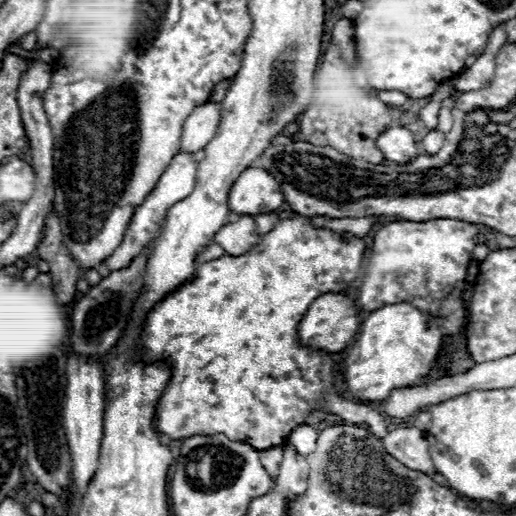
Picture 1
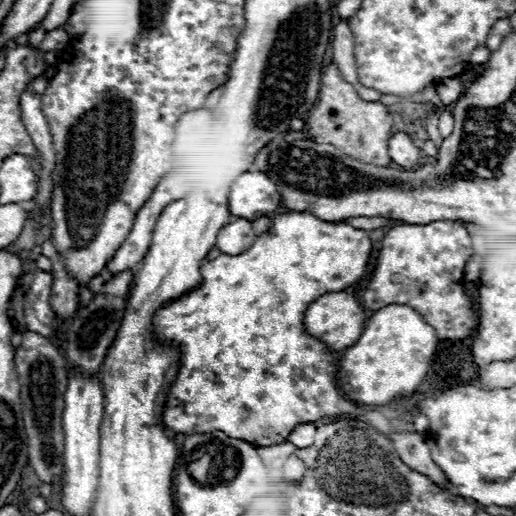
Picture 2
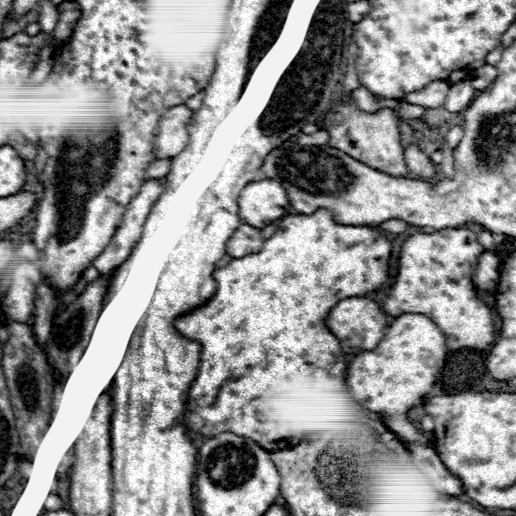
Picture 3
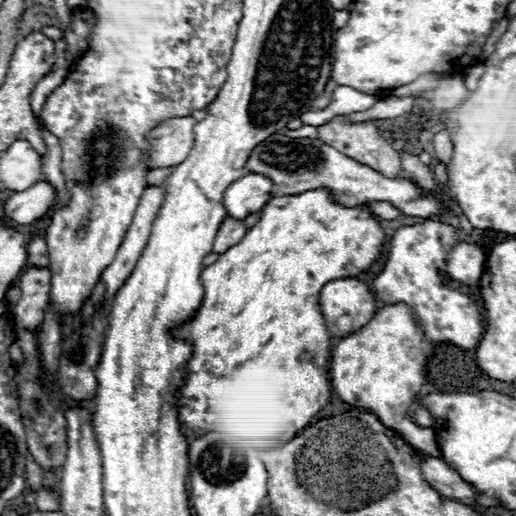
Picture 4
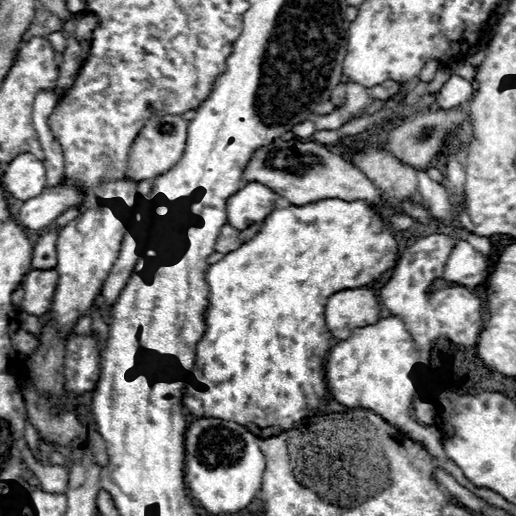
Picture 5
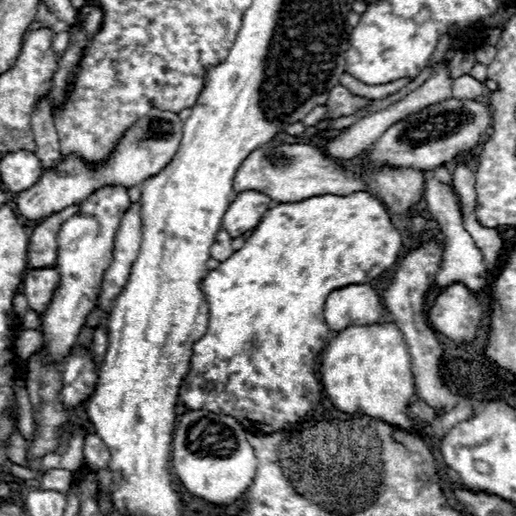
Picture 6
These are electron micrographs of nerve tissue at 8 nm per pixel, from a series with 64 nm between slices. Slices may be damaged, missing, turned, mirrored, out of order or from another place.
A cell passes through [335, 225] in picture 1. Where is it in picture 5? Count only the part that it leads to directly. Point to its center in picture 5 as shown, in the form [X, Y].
[402, 223]

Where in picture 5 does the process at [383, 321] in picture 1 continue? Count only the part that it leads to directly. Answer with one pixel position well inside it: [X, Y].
[377, 367]

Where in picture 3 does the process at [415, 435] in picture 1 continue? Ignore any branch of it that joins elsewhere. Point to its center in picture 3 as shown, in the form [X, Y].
[426, 459]

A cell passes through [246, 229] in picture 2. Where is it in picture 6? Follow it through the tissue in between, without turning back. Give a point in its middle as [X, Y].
[222, 250]

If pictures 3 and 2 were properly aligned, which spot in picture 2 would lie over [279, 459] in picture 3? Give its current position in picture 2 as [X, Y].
[267, 453]

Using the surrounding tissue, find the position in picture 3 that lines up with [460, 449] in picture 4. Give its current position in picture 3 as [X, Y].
[461, 448]

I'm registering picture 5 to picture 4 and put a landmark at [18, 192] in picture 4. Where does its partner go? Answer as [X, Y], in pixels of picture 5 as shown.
[23, 204]

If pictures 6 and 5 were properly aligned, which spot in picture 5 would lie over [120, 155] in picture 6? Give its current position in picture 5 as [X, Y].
[124, 157]

